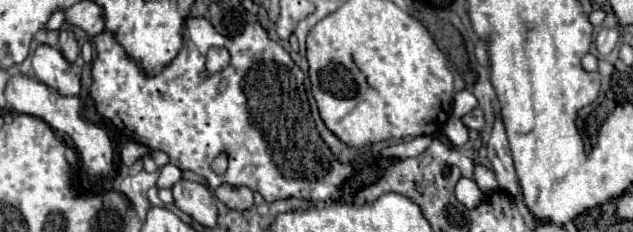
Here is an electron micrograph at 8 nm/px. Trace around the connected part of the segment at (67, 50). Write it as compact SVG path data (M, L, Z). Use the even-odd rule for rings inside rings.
M61 31L61 35L59 35L59 45L57 45L57 47L61 49L63 57L73 65L75 59L77 59L77 55L79 55L79 47L77 47L75 37L73 37L69 31Z

